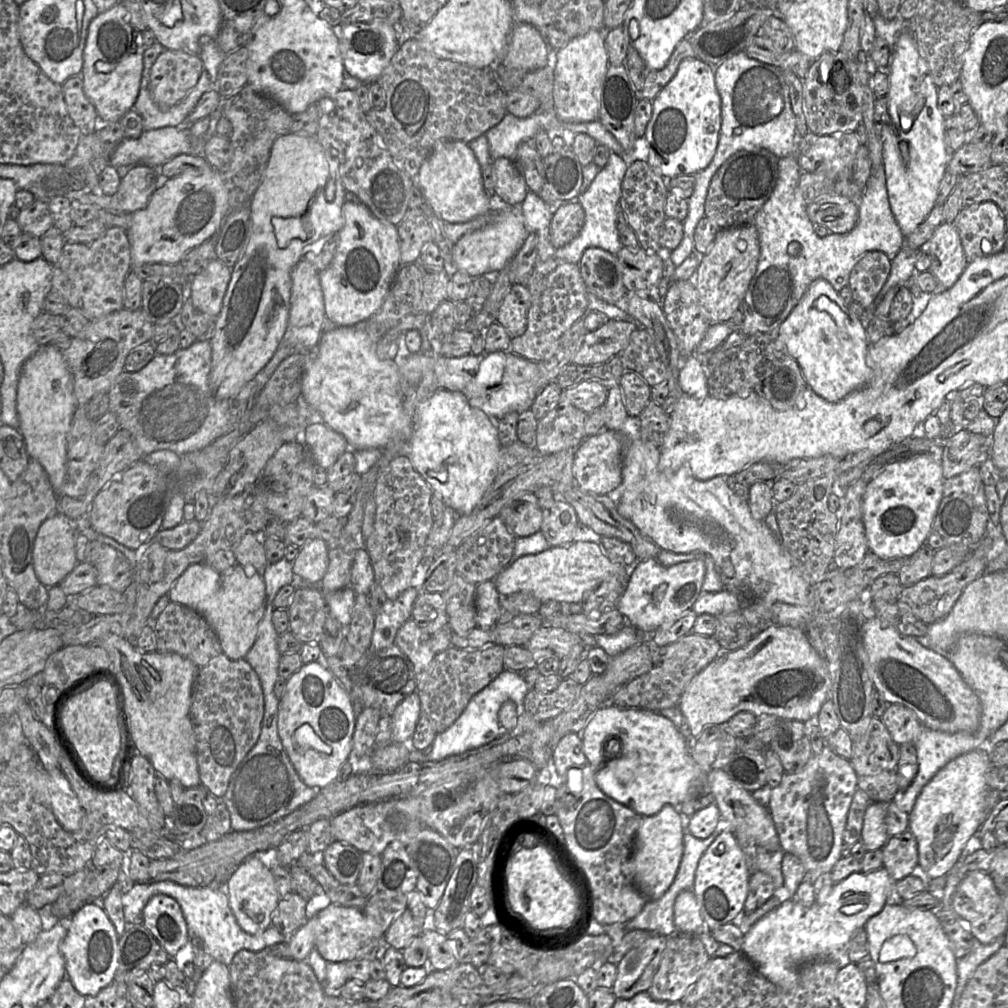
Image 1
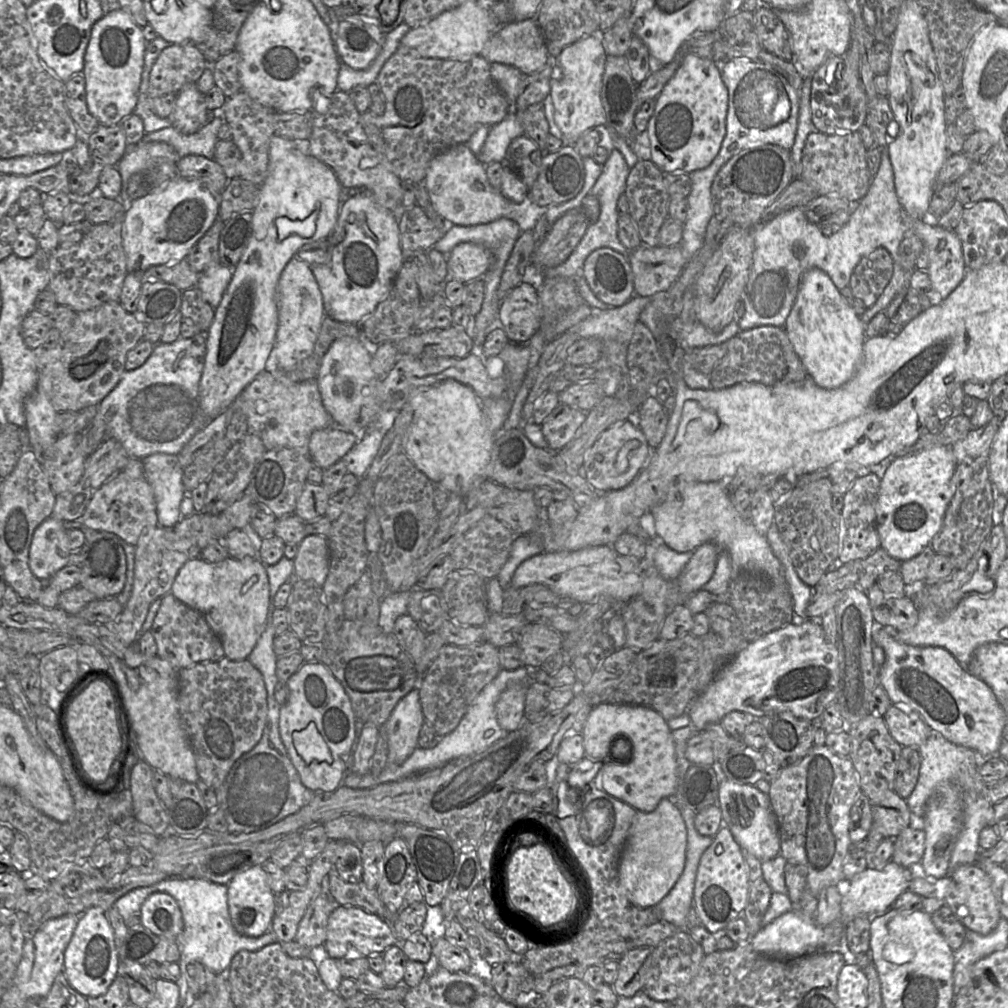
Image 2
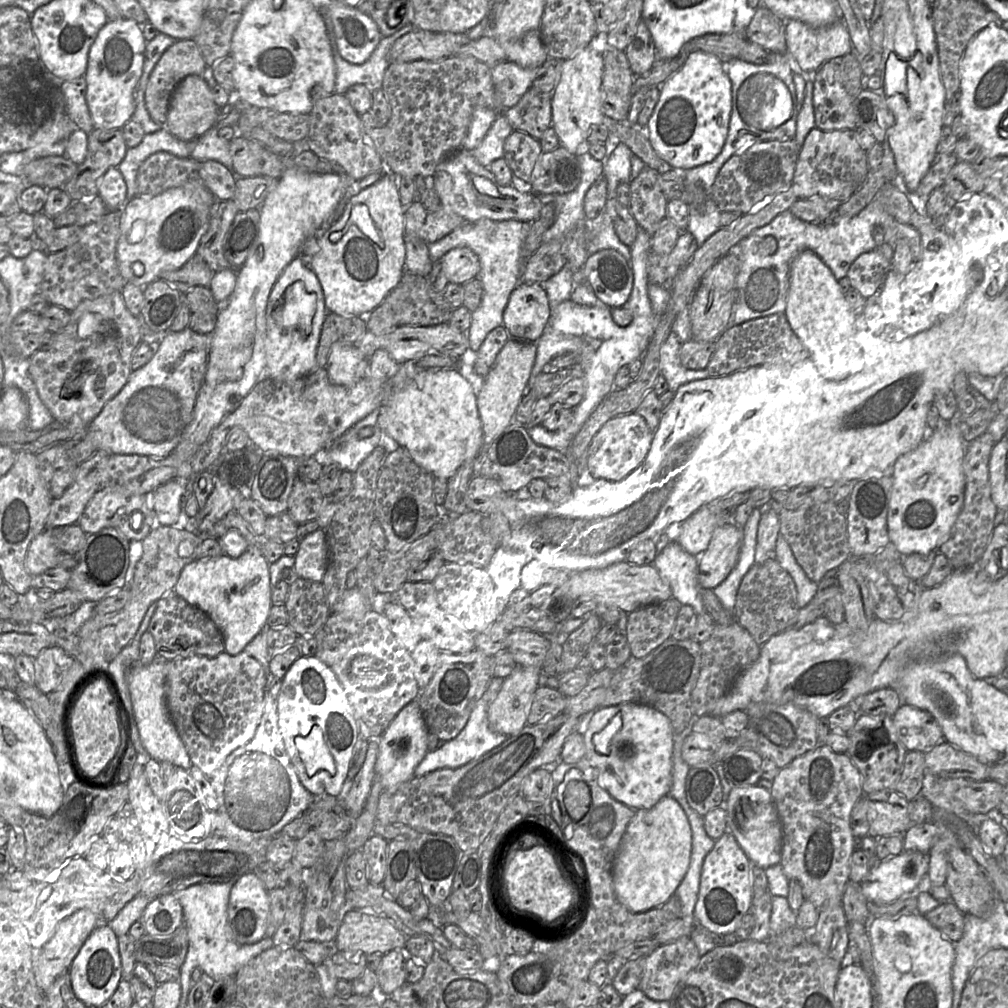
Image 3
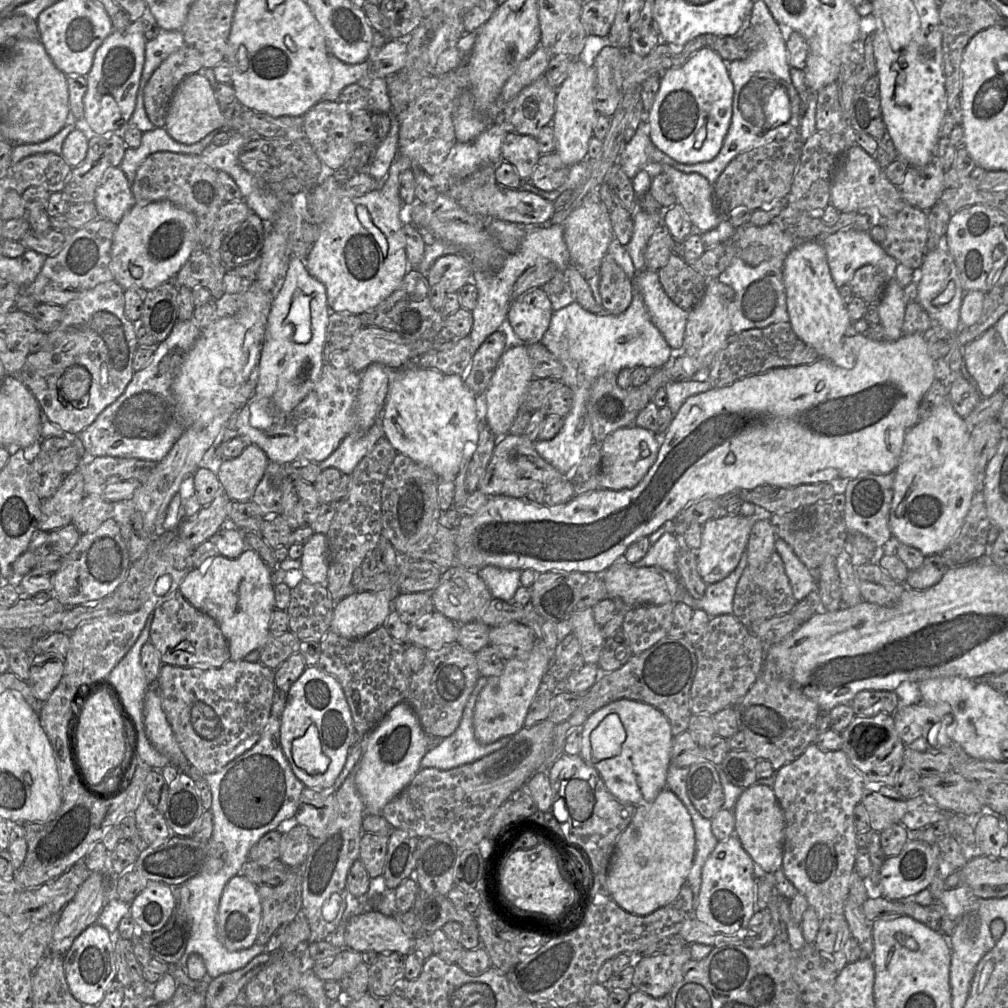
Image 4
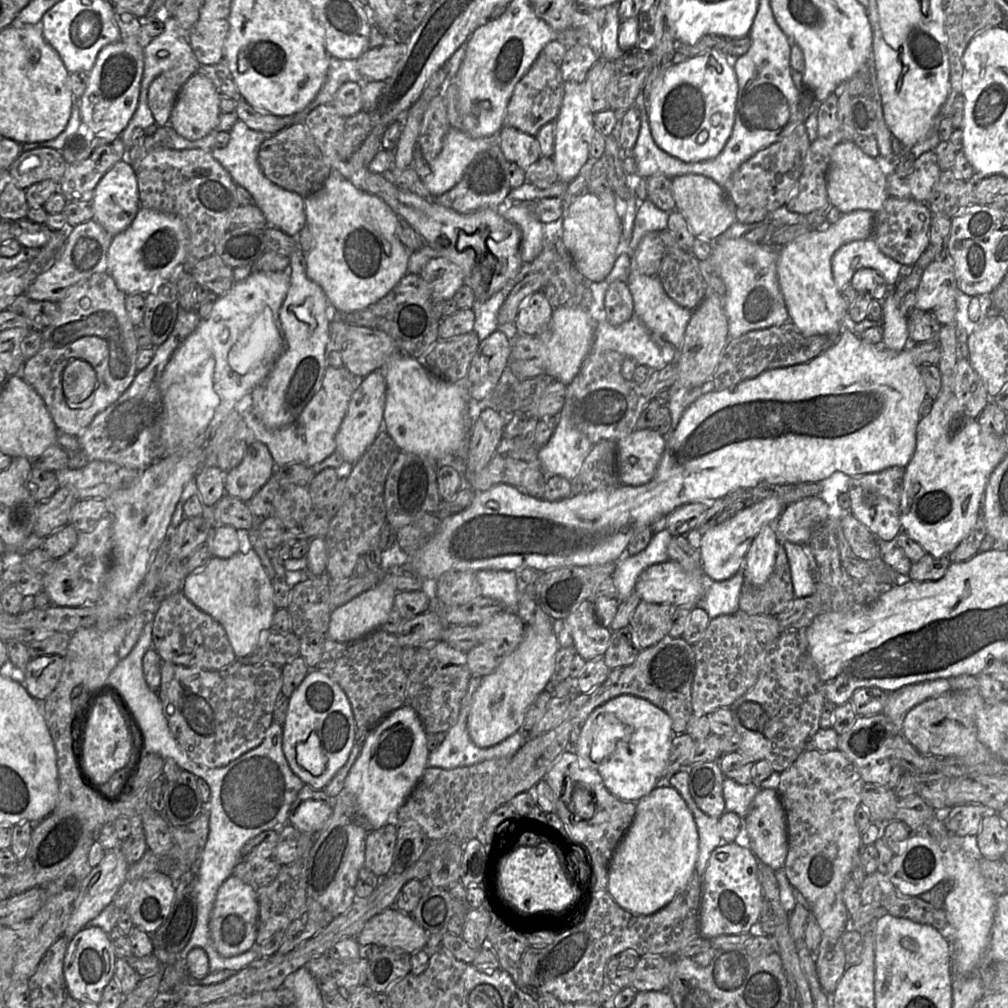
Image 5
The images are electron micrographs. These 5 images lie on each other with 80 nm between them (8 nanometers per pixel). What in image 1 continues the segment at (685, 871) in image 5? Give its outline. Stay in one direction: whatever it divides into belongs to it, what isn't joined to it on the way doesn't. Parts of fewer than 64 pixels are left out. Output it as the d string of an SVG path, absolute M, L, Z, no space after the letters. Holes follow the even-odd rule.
M665 805L656 815L641 818L629 859L629 878L646 899L659 899L673 883L682 854L682 815L678 807Z

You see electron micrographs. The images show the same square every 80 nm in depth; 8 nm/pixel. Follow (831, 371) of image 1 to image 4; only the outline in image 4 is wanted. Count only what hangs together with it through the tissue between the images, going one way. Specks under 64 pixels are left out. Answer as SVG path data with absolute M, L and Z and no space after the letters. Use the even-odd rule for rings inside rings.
M818 240L800 242L784 261L783 280L789 323L795 334L814 348L819 358L845 369L853 368L856 357L850 347L843 343L843 338L847 328L854 322L832 279L823 245Z

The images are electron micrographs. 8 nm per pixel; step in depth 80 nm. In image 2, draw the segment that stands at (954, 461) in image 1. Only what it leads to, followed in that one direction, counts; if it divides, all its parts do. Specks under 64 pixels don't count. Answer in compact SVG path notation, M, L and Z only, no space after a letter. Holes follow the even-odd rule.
M994 415L986 425L974 428L966 437L952 444L951 450L957 464L964 460L974 460L980 456L988 457L1002 419L1003 417Z

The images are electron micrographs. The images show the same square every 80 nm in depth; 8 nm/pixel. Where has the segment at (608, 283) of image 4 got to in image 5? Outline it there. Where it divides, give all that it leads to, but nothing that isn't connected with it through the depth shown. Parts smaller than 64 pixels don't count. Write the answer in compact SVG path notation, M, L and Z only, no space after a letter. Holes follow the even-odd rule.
M616 280L605 294L605 319L611 325L620 325L634 314L634 305L627 282Z

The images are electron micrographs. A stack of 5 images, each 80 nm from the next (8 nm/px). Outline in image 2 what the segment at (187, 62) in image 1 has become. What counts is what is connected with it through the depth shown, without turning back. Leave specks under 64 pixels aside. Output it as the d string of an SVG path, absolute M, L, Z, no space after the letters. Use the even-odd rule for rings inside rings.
M192 42L170 44L163 49L153 64L148 81L148 102L153 113L158 117L168 118L180 90L188 83L196 83L207 66L203 53Z

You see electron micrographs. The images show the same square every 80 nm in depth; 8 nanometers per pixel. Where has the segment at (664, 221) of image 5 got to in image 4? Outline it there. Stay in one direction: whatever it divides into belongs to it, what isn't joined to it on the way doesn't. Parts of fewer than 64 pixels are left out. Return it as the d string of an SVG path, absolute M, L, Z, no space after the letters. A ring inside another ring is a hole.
M637 209L633 214L632 236L627 244L627 251L632 259L636 272L645 269L645 250L655 229L663 222L662 213L647 213Z

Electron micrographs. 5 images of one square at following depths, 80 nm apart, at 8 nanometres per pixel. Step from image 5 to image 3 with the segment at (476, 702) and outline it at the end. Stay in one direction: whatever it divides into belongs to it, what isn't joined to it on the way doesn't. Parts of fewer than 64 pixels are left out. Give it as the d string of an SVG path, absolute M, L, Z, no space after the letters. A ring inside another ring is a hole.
M516 666L502 681L501 688L487 711L491 731L513 736L527 725L541 670L540 666Z

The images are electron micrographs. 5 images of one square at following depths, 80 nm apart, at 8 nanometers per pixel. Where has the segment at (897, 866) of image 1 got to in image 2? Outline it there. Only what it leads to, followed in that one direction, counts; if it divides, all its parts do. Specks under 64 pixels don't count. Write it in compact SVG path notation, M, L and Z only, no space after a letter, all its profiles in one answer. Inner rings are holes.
M915 820L914 824L902 830L893 841L893 862L906 868L918 864L925 849L925 832L921 827L921 820Z

